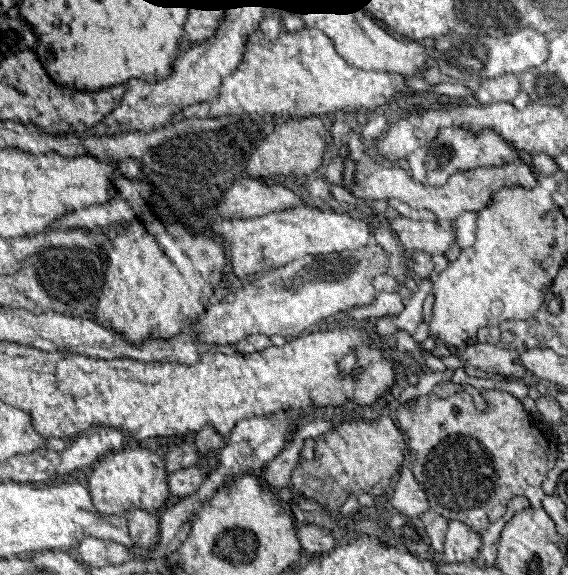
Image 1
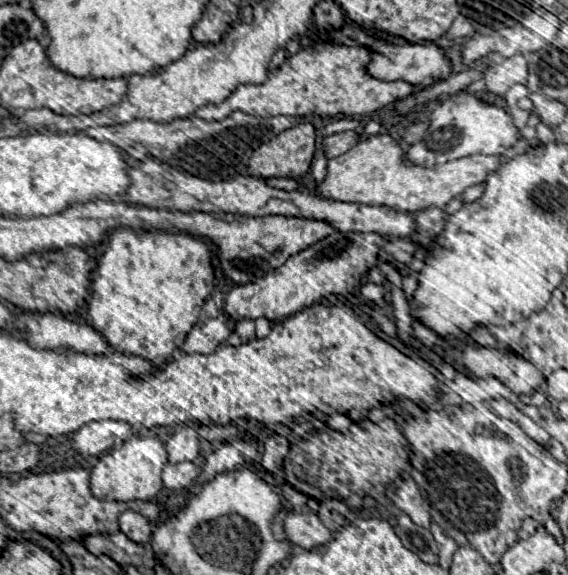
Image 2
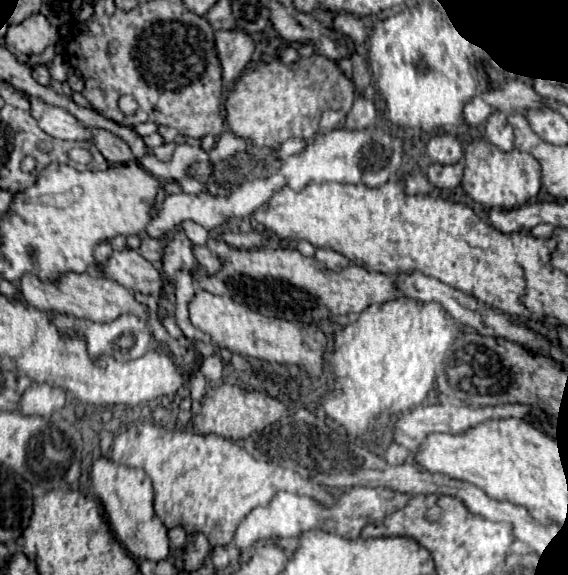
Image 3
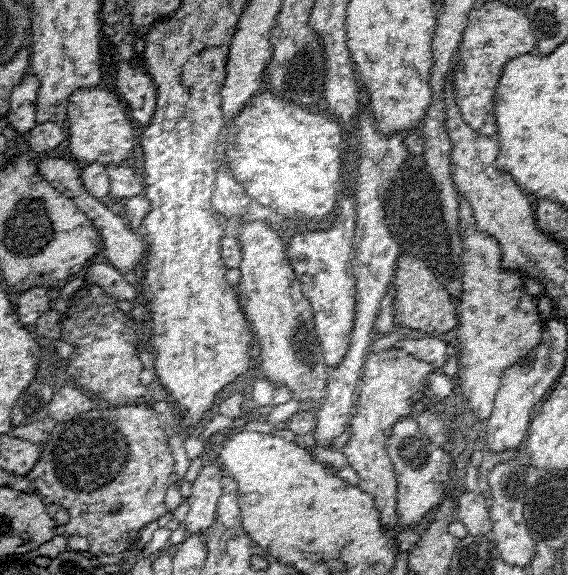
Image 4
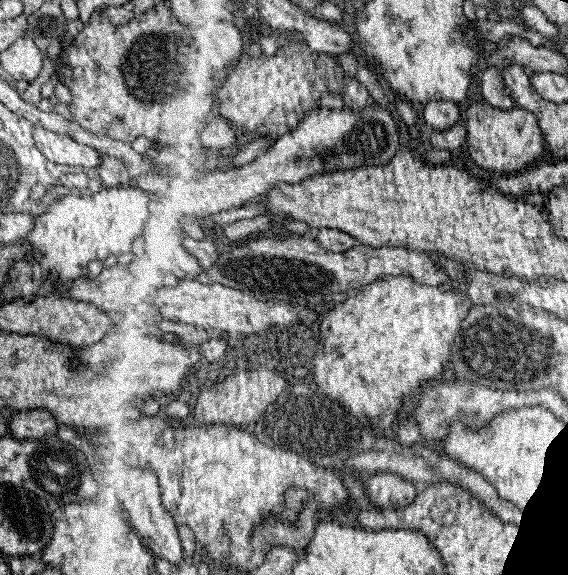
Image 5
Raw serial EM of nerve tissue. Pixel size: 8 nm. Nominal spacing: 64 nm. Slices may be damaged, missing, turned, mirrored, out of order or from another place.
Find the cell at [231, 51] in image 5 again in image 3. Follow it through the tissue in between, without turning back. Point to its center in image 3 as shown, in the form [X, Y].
[235, 50]

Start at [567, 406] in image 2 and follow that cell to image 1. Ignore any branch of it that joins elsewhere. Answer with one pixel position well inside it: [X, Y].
[567, 402]

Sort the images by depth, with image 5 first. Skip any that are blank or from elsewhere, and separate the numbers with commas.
5, 3, 1, 4, 2

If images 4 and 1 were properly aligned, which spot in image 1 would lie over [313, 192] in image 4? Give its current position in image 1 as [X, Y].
[187, 263]

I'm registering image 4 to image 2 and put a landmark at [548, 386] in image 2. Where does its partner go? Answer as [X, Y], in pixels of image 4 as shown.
[188, 544]

